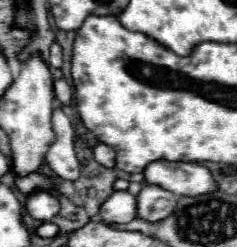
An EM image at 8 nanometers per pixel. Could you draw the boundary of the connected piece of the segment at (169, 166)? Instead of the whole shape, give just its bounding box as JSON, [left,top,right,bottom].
[144,161,216,195]

